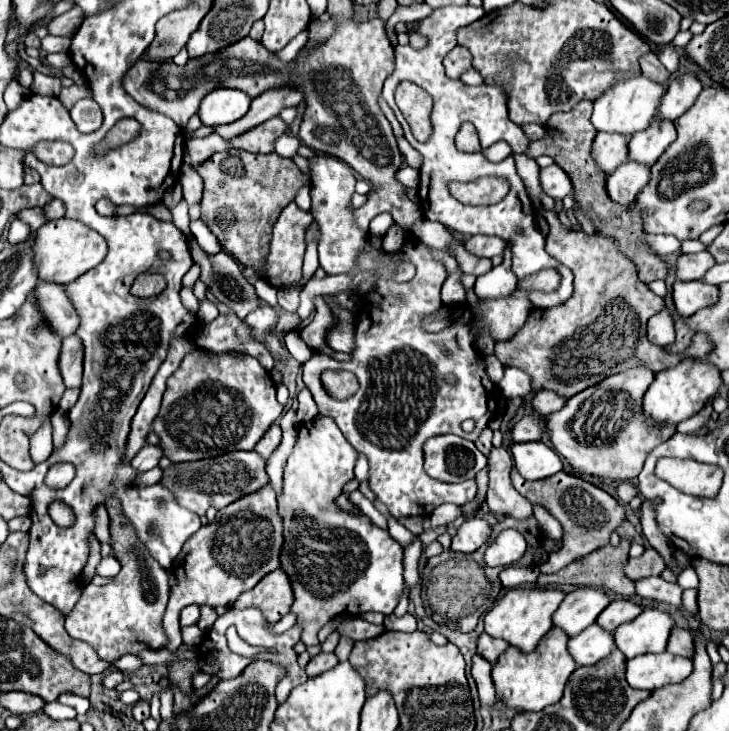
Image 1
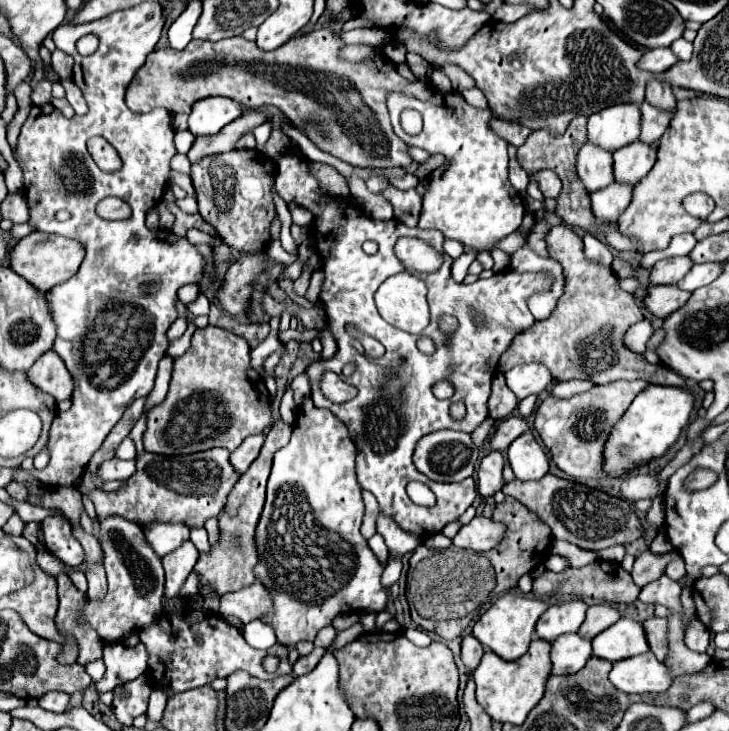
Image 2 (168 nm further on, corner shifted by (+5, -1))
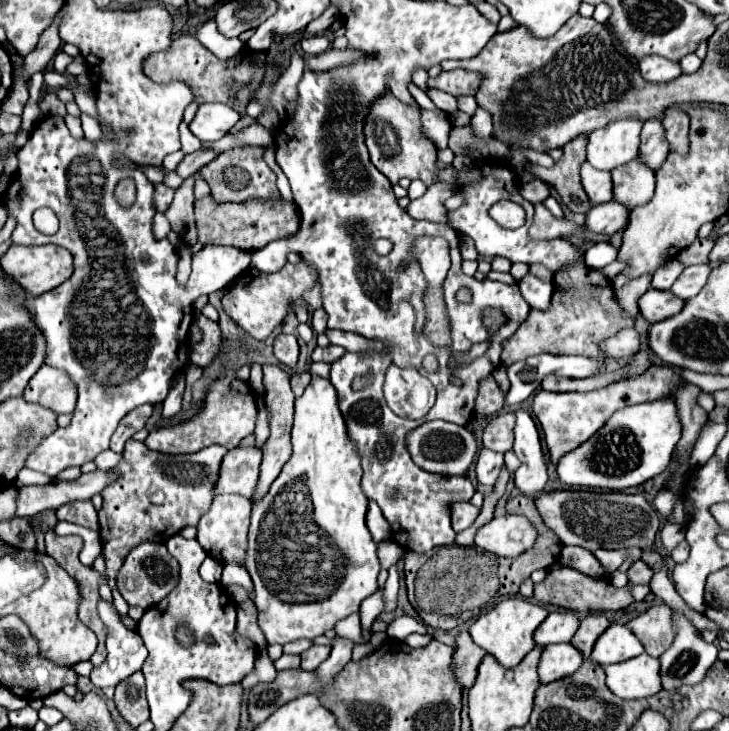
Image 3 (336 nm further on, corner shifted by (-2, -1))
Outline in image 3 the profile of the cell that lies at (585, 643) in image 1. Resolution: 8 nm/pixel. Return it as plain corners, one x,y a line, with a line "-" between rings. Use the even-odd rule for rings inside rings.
572,643
548,645
544,647
538,665
540,683
552,683
556,679
564,679
576,673
576,669
580,669
582,663
584,663
584,655

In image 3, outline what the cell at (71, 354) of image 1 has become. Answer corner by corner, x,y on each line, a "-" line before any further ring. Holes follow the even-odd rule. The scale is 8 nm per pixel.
44,363
24,389
24,397
26,401
40,403
60,415
72,413
76,407
76,383
64,373
64,369

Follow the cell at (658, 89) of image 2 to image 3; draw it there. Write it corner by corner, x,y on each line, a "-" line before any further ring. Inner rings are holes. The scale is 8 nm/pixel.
676,105
668,107
662,117
662,125
666,129
666,139
670,143
670,149
684,155
688,151
688,115

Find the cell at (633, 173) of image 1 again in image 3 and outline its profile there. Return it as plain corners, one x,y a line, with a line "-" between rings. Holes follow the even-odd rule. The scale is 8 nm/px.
608,201
604,205
596,205
586,215
586,229
594,233
616,233
626,227
628,221
628,209
620,207
618,201

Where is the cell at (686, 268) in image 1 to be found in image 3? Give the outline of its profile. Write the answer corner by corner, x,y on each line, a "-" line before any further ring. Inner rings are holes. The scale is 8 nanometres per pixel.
670,259
666,265
662,265
654,271
652,287
654,289
670,289
682,271
684,271
684,263
680,263
678,259

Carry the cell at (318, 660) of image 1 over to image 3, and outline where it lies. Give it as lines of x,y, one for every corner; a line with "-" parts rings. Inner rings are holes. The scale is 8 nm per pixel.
312,645
308,651
302,653
302,667
304,667
304,671
318,669
318,665
324,659
328,659
328,655
330,655
330,647
326,647
326,645

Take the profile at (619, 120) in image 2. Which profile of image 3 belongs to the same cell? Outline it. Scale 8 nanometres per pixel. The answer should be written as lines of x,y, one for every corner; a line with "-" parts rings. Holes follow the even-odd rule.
636,117
610,121
606,127
588,135
588,163
596,169
612,171
632,161
640,147
642,121

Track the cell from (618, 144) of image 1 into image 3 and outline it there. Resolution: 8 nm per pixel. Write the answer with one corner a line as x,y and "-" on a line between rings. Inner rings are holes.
584,161
580,167
580,177
582,177
584,191
588,193
592,205
612,201
612,177
610,177
610,173
604,173
604,171
600,171

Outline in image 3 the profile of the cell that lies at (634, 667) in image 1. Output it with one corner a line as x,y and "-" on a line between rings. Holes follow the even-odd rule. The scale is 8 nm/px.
642,653
626,663
614,663
604,667
606,685
614,695
622,699
652,697
662,691
660,685
660,661

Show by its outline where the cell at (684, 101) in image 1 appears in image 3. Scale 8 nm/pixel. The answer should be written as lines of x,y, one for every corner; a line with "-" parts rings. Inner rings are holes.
648,119
642,129
642,143
640,143
640,159
650,165
654,171
660,169
668,155
668,139
664,137
664,127
660,119

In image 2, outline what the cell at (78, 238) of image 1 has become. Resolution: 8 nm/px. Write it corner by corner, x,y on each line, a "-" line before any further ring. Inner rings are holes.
33,231
11,247
9,265
17,275
21,275
25,281
29,281
39,293
47,293
55,285
71,279
77,273
83,257
85,257
85,249
81,247
79,241
71,241
65,237
57,237
57,235
43,235
39,231

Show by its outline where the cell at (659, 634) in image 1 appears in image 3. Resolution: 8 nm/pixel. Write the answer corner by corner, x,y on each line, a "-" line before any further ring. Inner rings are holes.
612,623
606,633
602,633
594,645
592,651
592,661
600,665
612,665
612,663
622,663
632,657
638,657
644,653
644,645
636,635
620,623

